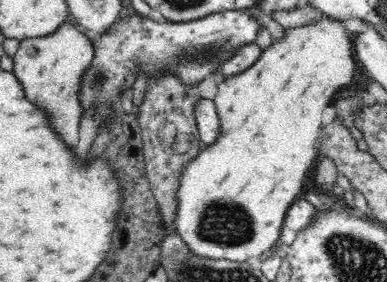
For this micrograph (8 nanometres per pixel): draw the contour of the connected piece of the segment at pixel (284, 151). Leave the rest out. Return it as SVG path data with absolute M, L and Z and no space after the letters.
M317 18L309 24L297 26L297 28L285 28L281 38L275 38L267 48L262 49L259 58L243 72L232 75L227 80L218 85L219 91L214 97L214 105L221 123L221 134L219 140L211 146L205 146L203 152L195 160L191 160L181 176L181 186L179 186L179 208L177 208L176 228L183 241L189 244L189 247L199 253L201 256L211 257L211 259L221 260L227 259L238 263L247 263L248 260L259 258L265 252L269 252L271 248L279 244L281 232L283 231L285 216L291 208L291 204L295 200L301 198L301 192L305 188L304 178L307 178L307 172L311 168L311 163L315 160L316 144L322 131L322 126L326 123L323 120L323 110L330 108L331 102L337 98L337 94L348 88L355 82L357 74L360 72L360 64L357 56L355 56L355 43L353 43L353 33L343 27L341 19L336 18Z

